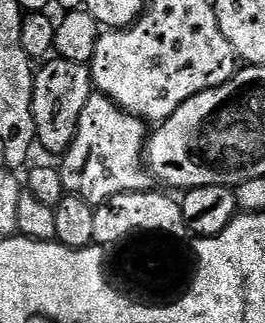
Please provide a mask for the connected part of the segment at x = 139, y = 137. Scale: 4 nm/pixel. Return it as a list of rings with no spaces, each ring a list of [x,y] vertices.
[[[92,92],[81,111],[73,144],[57,166],[63,187],[93,207],[118,194],[152,189],[153,175],[145,161],[148,137],[148,123],[138,114],[123,109],[113,98]]]

